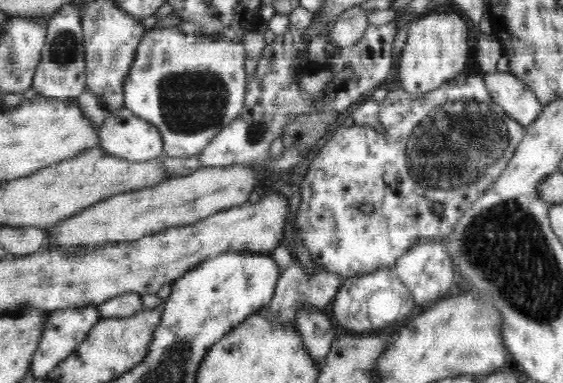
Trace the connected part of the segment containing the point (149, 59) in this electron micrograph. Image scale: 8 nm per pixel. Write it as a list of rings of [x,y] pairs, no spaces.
[[[177,26],[145,28],[144,41],[136,48],[136,65],[128,74],[128,85],[123,85],[124,107],[135,116],[155,125],[163,137],[164,158],[194,157],[218,132],[242,115],[247,80],[244,70],[246,52],[242,42],[208,40],[200,34],[184,34]]]

